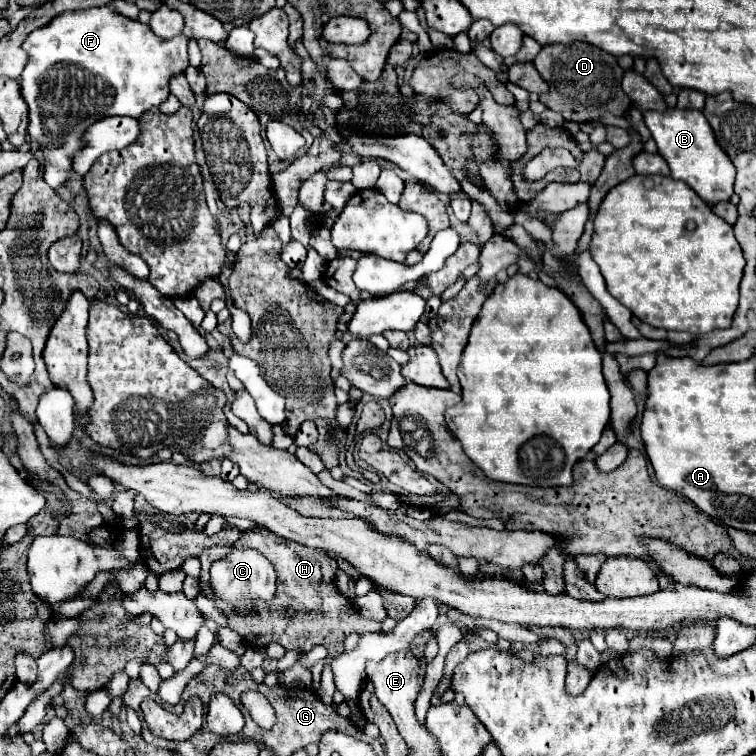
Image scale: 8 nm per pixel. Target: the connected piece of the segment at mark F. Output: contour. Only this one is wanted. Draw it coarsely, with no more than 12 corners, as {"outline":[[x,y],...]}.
{"outline":[[109,7],[21,45],[21,95],[59,191],[103,117],[141,117],[187,37]]}

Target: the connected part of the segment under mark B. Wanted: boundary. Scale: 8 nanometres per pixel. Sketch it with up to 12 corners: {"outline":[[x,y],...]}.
{"outline":[[697,109],[645,111],[673,179],[729,201],[735,167]]}

